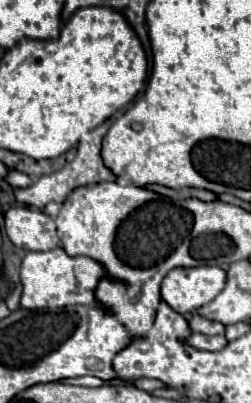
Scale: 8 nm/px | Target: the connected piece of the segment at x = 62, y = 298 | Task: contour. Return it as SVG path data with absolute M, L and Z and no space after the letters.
M63 248L47 252L27 252L20 267L20 306L31 311L58 311L65 307L71 310L75 304L103 308L103 304L95 296L95 288L105 276L107 272L103 264L87 256L69 256Z

